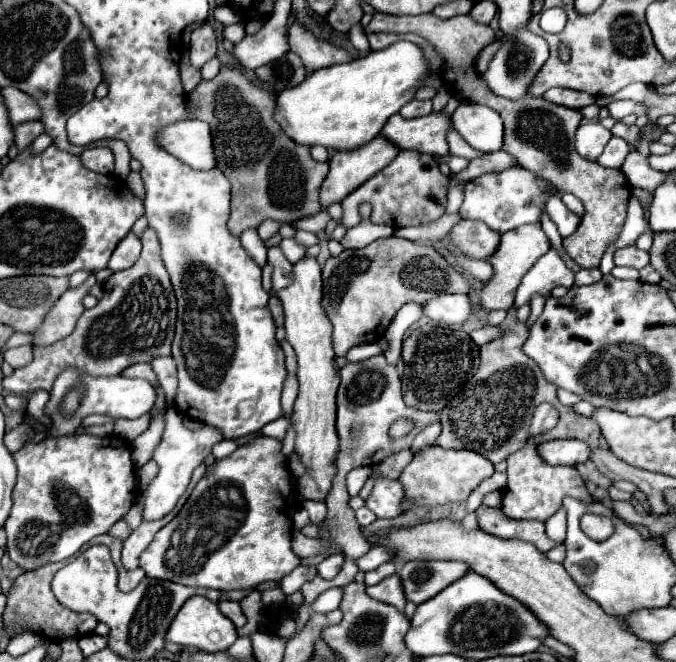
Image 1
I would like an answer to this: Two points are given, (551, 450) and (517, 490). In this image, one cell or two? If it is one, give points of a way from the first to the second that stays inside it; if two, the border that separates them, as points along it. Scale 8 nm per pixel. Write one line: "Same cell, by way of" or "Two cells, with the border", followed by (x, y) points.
Two cells, with the border (540, 441), (539, 452), (540, 455), (544, 458), (544, 461), (547, 461), (550, 465), (555, 466), (576, 466)

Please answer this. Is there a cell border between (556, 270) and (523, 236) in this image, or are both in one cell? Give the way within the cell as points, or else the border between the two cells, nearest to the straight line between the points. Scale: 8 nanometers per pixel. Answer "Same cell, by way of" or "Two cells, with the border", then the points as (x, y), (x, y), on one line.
Two cells, with the border (513, 308), (516, 291), (519, 289), (522, 279), (530, 275), (531, 268), (551, 248)

